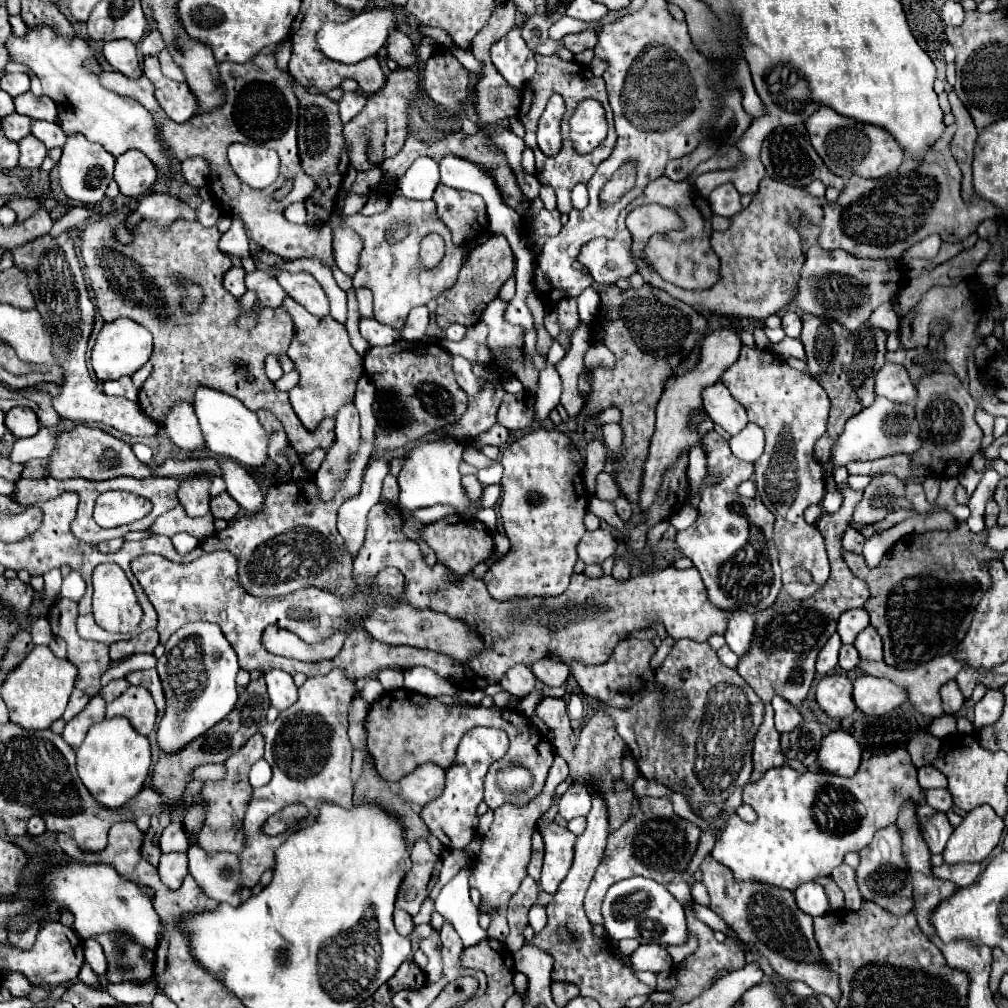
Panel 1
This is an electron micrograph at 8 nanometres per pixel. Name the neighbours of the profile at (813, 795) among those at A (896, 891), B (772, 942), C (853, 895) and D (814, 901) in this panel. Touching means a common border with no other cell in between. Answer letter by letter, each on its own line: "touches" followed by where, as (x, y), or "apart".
A: touches (874, 834)
B: touches (748, 879)
C: touches (835, 867)
D: touches (803, 882)

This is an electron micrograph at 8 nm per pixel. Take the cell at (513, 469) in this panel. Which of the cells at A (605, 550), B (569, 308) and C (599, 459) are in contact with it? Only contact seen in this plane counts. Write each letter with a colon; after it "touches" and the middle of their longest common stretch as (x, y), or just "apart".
A: touches (577, 545)
B: apart
C: touches (584, 484)

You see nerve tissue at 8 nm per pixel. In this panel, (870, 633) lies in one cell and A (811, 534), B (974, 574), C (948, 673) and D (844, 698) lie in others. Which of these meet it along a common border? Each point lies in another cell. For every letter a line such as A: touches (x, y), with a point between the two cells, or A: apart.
A: apart
B: touches (880, 637)
C: touches (871, 659)
D: apart

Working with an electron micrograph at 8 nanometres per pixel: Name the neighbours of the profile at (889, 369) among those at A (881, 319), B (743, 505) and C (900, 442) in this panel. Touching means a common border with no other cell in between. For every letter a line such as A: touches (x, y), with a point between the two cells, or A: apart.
A: apart
B: apart
C: touches (893, 401)

